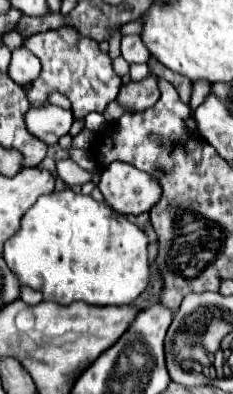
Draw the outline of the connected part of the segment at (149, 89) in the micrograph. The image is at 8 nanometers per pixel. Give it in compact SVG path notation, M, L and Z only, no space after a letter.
M147 76L139 82L123 84L117 102L133 110L147 110L159 100L159 94L159 80L155 76Z

